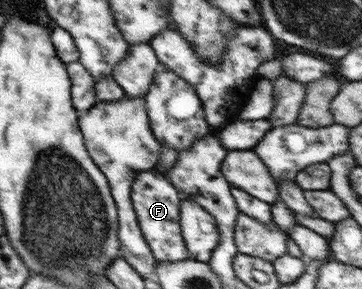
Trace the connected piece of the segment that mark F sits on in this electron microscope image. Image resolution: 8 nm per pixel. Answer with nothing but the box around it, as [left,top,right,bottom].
[131,169,190,262]

